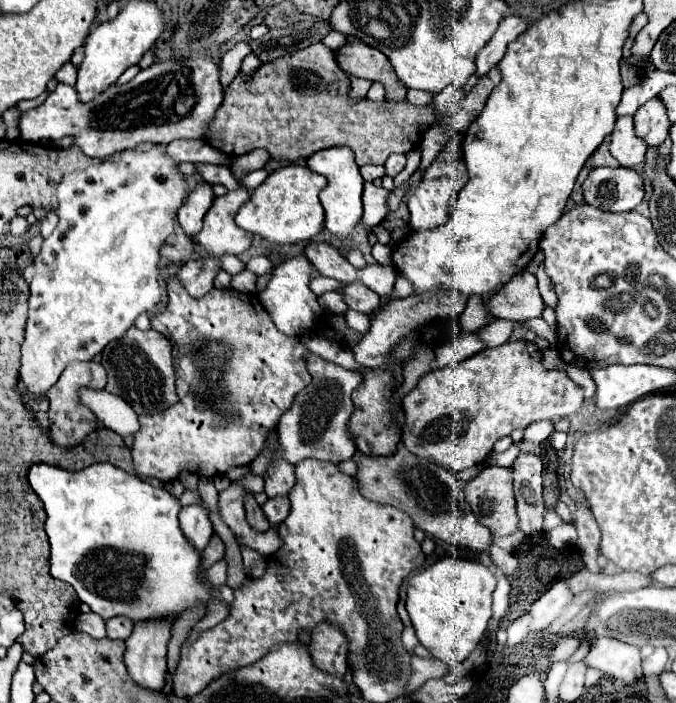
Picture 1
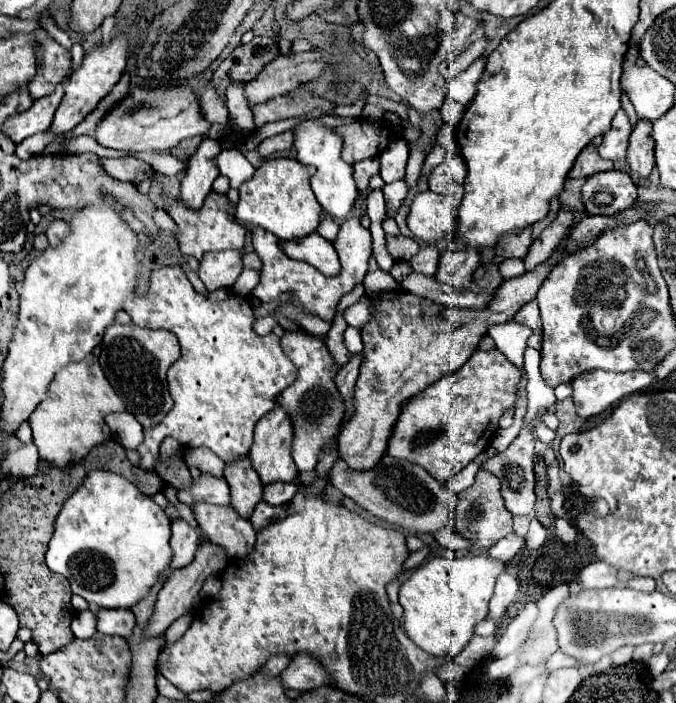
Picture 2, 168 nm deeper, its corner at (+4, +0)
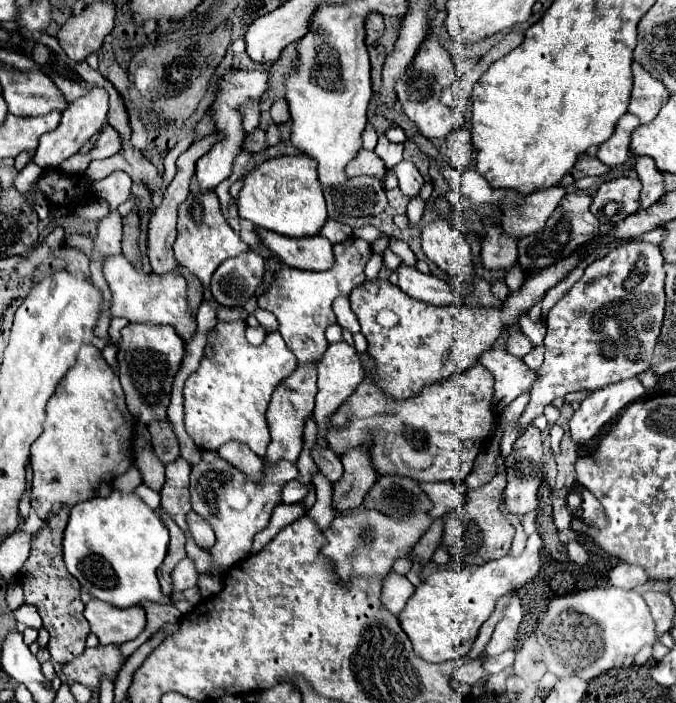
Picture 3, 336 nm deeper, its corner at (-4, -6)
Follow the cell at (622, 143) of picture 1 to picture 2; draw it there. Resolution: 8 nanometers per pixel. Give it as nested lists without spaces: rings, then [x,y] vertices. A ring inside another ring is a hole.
[[[619,109],[615,119],[613,119],[613,125],[611,129],[603,135],[603,143],[597,147],[599,155],[603,159],[611,159],[611,161],[617,161],[617,159],[625,159],[625,153],[627,153],[627,143],[629,143],[629,135],[631,135],[631,123],[629,123],[629,117],[625,113],[625,109]]]

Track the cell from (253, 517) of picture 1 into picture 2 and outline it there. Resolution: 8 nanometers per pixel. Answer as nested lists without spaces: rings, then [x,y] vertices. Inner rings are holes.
[[[245,455],[225,463],[223,475],[231,487],[231,503],[235,511],[247,519],[253,507],[263,499],[263,483],[251,465],[251,459]]]

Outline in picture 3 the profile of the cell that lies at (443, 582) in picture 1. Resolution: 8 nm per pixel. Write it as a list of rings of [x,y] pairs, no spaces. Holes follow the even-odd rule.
[[[533,533],[527,539],[527,547],[519,557],[505,555],[501,559],[487,561],[483,565],[469,565],[463,569],[453,569],[453,571],[451,569],[439,569],[435,573],[431,573],[415,589],[415,593],[407,601],[405,609],[399,613],[399,623],[401,623],[403,631],[407,633],[407,637],[411,639],[413,651],[429,663],[443,663],[443,661],[451,661],[451,659],[459,659],[459,657],[467,655],[471,651],[471,645],[477,637],[479,627],[491,617],[497,599],[511,593],[511,591],[517,591],[521,585],[529,583],[537,575],[537,571],[541,569],[541,555],[539,555],[541,549],[543,549],[543,541],[541,541],[539,533]]]

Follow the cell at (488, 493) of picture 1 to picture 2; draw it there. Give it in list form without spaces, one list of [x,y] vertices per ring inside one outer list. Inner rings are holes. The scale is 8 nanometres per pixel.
[[[479,469],[479,473],[475,475],[475,483],[463,493],[459,493],[455,503],[455,517],[451,519],[451,525],[459,535],[463,535],[473,543],[473,551],[489,549],[491,545],[495,545],[499,539],[503,539],[513,531],[513,515],[503,505],[499,493],[499,479],[493,473]]]

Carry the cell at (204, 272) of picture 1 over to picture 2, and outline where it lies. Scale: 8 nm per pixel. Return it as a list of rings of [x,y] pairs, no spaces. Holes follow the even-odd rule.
[[[245,249],[207,253],[197,271],[197,275],[205,283],[207,291],[233,287],[233,283],[237,281],[237,277],[243,271],[243,261],[241,261],[243,255],[245,255]]]

